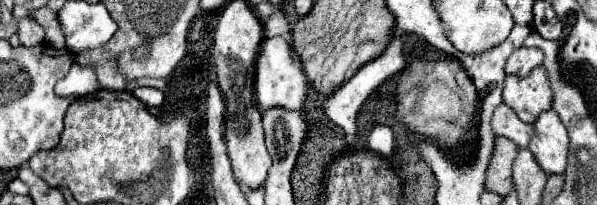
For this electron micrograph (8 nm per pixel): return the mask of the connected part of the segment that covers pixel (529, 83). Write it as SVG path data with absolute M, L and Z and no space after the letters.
M535 68L527 78L507 76L503 88L503 102L511 106L523 122L535 122L537 116L549 110L553 102L545 68Z

